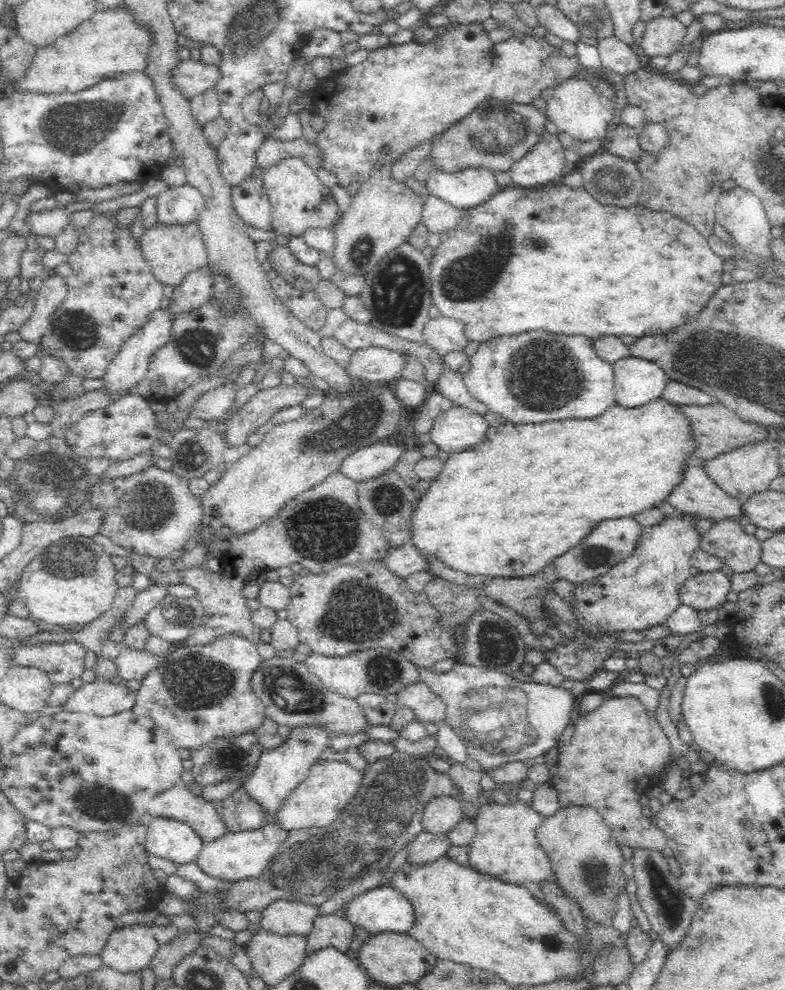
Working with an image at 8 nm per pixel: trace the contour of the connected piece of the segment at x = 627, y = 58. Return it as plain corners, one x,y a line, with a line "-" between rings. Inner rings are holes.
615,34
599,39
597,49
604,69
626,76
642,68
642,62
638,60
633,47

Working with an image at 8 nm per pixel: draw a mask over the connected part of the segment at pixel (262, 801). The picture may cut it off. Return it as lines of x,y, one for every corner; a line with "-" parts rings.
308,726
293,727
289,737
276,748
265,750
258,760
258,768
252,776
242,783
242,788
251,796
256,804
264,811
267,824
278,825
279,813
284,802
288,800
294,788
310,774
310,768
318,763
322,749
328,744
330,736
323,728

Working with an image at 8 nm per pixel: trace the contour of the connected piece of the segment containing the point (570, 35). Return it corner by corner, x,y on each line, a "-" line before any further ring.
542,3
534,6
536,16
541,26
564,41
572,41
574,43
582,40
583,34
578,26
568,19
566,15
555,5

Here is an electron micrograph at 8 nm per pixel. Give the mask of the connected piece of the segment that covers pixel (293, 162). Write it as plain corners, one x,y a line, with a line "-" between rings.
287,156
264,169
262,179
271,203
271,228
284,237
297,237
314,228
334,226
342,218
331,188
324,186
304,159

